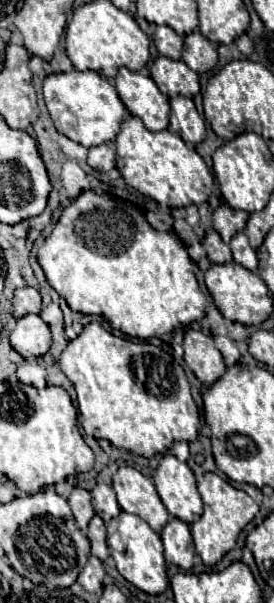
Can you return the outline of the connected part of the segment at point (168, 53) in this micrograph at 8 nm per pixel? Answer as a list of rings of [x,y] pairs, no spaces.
[[[163,25],[163,27],[157,27],[155,31],[155,37],[153,37],[153,43],[157,47],[157,51],[173,61],[179,61],[181,59],[181,51],[183,51],[183,37],[179,37],[171,27]]]

